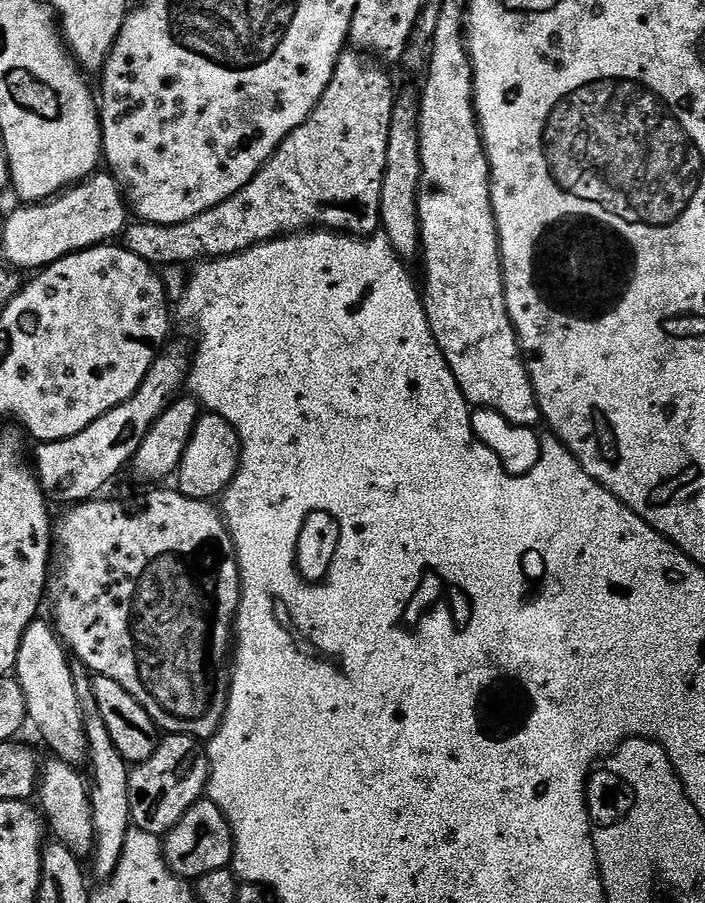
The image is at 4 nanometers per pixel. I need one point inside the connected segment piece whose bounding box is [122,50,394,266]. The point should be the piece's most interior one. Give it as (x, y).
(327, 174)

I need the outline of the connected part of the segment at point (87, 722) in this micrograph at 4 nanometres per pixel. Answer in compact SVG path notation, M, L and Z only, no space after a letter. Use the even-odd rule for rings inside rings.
M76 662L72 664L72 677L74 678L74 686L78 694L78 706L80 713L84 719L84 734L86 743L88 743L88 758L86 761L87 775L90 777L88 784L88 797L90 798L90 806L92 807L92 817L94 818L94 840L92 847L92 855L90 863L92 863L92 872L97 876L97 881L103 882L109 880L114 874L114 870L118 866L118 858L122 854L122 842L125 841L126 834L130 827L132 815L130 814L130 794L128 793L128 774L130 765L127 760L118 754L118 750L114 746L114 742L110 738L110 730L106 730L106 722L102 722L102 714L98 714L98 702L92 693L93 677L83 664Z

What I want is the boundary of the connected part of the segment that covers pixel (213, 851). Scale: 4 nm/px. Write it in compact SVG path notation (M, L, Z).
M201 798L163 837L164 861L168 870L188 882L195 882L210 870L226 868L232 862L232 831L213 800Z

